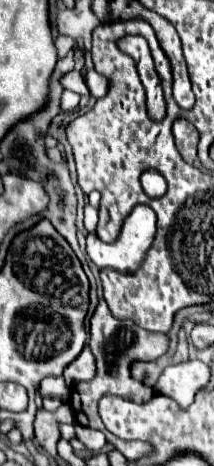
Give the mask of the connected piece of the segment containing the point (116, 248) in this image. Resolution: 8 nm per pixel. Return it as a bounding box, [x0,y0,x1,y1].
[87,206,155,272]

